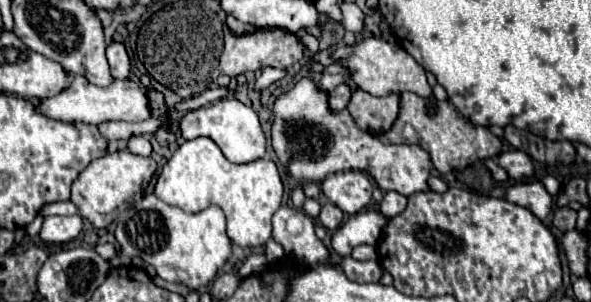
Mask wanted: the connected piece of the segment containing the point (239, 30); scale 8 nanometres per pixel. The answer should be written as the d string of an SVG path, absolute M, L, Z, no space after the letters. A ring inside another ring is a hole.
M227 17L227 27L231 33L235 35L245 35L245 33L251 33L251 31L257 31L255 27L247 25L247 23L239 23L235 17Z

